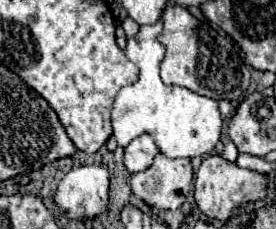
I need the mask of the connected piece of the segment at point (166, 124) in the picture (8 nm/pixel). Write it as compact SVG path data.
M156 22L150 26L142 26L136 36L128 38L126 56L140 68L140 74L134 84L120 90L114 98L114 138L120 148L126 148L136 136L150 134L160 152L168 158L194 158L210 154L222 132L222 116L218 112L218 104L216 100L200 96L188 88L166 86L160 80L160 62L164 58L164 46L156 42L160 30L162 22Z

